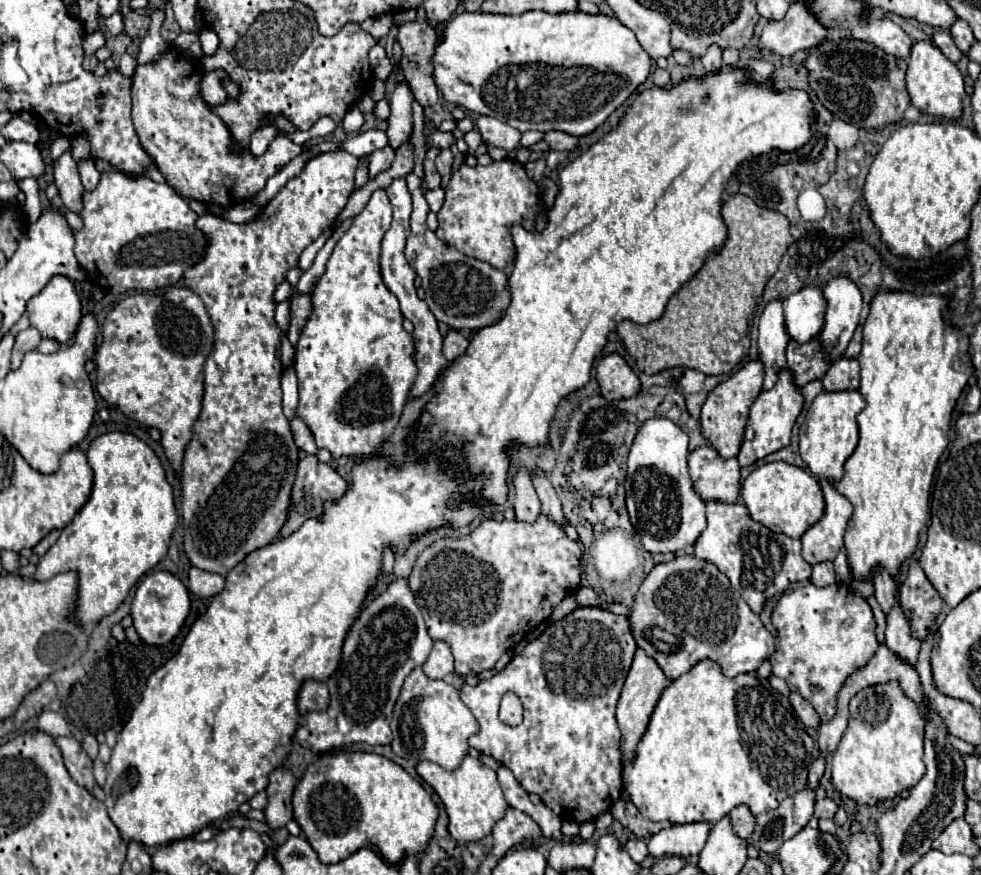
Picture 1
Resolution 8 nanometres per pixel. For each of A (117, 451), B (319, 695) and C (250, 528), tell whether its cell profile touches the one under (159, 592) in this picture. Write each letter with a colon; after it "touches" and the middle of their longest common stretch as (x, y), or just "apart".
A: touches (143, 576)
B: apart
C: apart

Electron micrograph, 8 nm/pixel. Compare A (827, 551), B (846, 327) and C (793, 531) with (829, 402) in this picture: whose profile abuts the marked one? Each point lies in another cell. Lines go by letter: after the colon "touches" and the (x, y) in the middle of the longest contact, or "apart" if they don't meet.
A: touches (827, 481)
B: apart
C: touches (812, 473)

